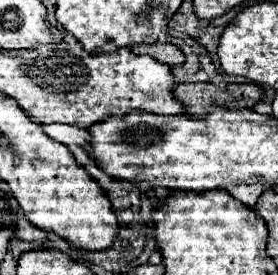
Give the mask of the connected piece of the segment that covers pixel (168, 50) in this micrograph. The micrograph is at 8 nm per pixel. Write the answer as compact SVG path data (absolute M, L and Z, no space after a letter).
M154 43L154 45L132 45L132 51L138 55L150 55L170 67L184 63L184 53L172 43Z

